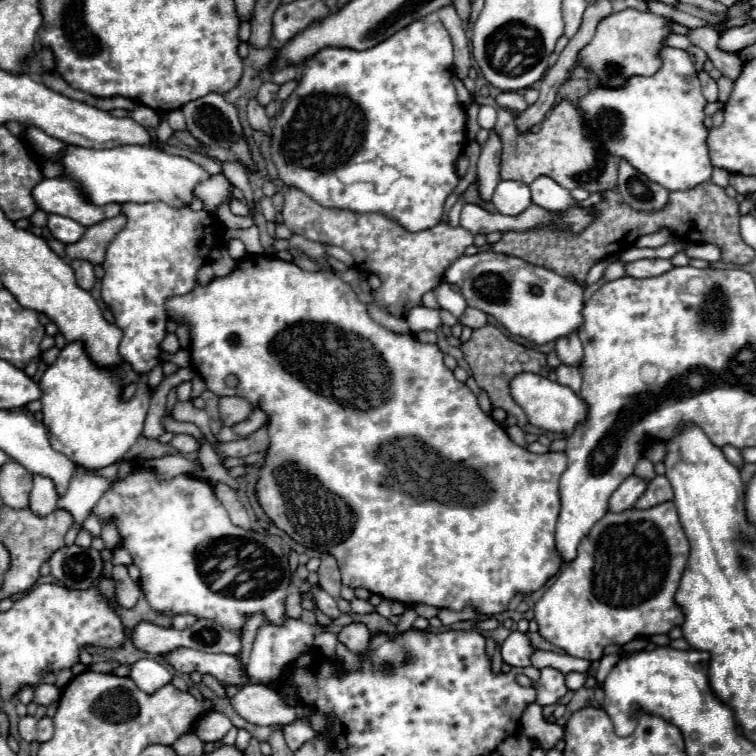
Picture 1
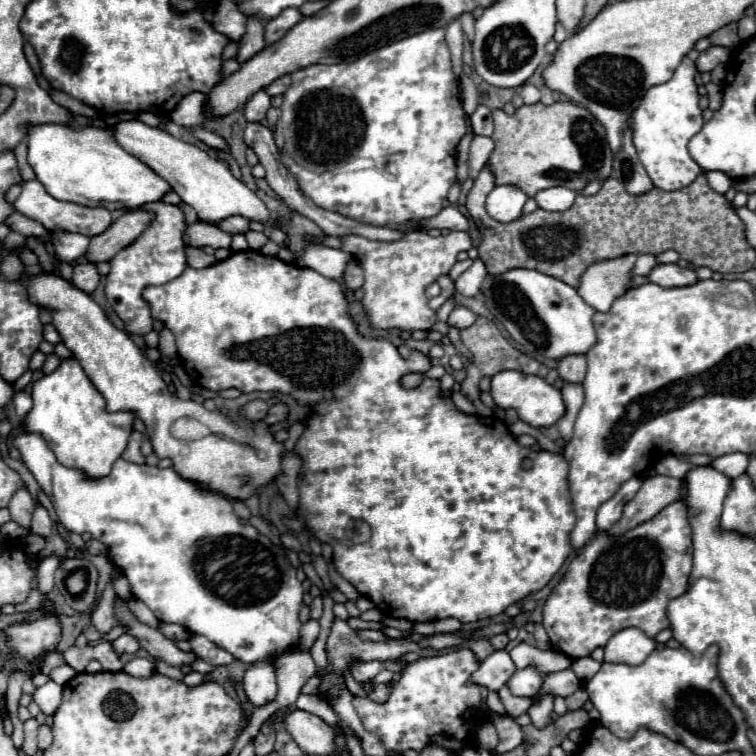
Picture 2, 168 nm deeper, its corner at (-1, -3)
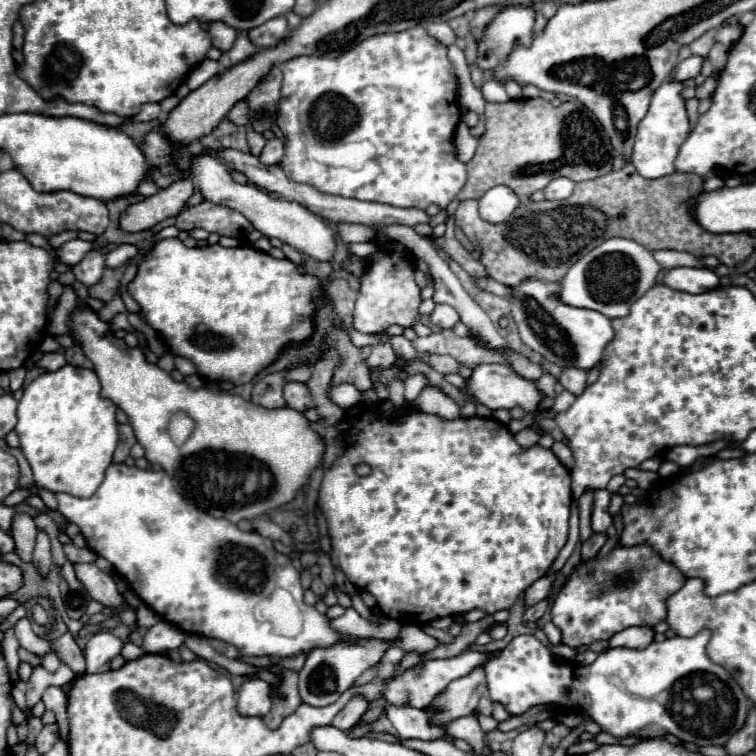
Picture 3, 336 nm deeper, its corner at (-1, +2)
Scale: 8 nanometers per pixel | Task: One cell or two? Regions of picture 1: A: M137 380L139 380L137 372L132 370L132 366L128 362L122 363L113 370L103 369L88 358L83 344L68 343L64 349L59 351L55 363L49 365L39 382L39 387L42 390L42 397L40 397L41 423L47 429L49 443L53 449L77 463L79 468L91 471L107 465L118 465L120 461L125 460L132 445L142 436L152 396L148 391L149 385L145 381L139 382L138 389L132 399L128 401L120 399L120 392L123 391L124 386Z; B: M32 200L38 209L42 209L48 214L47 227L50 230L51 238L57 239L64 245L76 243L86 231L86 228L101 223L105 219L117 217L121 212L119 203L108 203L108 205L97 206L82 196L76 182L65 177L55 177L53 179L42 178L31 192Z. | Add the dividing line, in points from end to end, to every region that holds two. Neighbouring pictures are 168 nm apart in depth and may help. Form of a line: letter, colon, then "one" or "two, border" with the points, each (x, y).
A: one
B: two, border (48, 214), (62, 214), (79, 222), (85, 228)

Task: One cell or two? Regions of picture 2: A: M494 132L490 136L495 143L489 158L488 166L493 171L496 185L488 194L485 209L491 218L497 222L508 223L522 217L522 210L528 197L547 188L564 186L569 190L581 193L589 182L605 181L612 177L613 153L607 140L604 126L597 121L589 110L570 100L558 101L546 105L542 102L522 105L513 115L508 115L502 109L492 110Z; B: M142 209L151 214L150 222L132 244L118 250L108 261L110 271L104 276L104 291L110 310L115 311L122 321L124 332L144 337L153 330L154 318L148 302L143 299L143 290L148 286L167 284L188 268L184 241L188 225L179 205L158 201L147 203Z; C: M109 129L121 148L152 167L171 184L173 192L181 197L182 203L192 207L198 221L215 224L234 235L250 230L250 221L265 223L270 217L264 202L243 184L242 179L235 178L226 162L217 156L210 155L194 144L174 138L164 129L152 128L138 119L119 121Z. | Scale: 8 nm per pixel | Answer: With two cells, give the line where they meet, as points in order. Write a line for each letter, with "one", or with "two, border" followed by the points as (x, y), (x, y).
A: two, border (496, 185), (512, 183), (528, 196)
B: one
C: two, border (249, 221), (243, 215), (234, 214), (216, 224)

